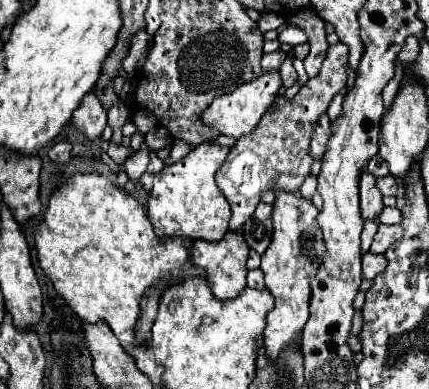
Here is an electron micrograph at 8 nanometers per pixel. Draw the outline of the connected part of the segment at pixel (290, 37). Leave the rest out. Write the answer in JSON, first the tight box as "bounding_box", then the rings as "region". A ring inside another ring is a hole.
{"bounding_box":[278,24,308,46],"region":[[[290,24],[286,30],[280,32],[278,42],[280,44],[288,44],[288,46],[298,46],[298,44],[306,44],[308,42],[308,36],[302,30],[298,30],[298,26],[292,26]]]}

